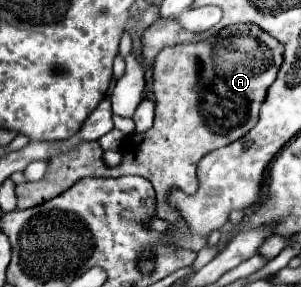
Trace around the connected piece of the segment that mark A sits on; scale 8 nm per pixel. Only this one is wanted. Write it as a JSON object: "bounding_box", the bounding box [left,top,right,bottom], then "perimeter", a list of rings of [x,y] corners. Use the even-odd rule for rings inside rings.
{"bounding_box":[16,25,284,251],"perimeter":[[[234,25],[226,29],[228,35],[248,35],[248,37],[210,37],[200,43],[186,43],[178,47],[166,47],[160,51],[156,57],[154,65],[154,83],[152,83],[152,93],[154,93],[154,105],[156,105],[156,115],[154,115],[154,125],[142,135],[128,135],[124,141],[124,159],[118,167],[106,167],[103,163],[103,151],[97,141],[97,151],[95,151],[95,165],[88,165],[88,143],[78,145],[74,151],[68,151],[60,157],[54,157],[48,161],[50,169],[44,179],[36,183],[24,183],[16,185],[16,195],[18,195],[18,209],[34,207],[40,205],[66,189],[70,189],[76,181],[84,177],[122,177],[122,175],[140,175],[146,177],[156,191],[156,217],[170,221],[170,231],[166,235],[166,243],[190,251],[200,251],[206,244],[207,237],[196,238],[196,236],[186,235],[186,223],[178,213],[168,205],[168,193],[172,187],[182,189],[184,193],[196,193],[198,181],[196,181],[196,165],[198,161],[218,149],[224,147],[240,137],[244,137],[258,121],[258,109],[266,97],[266,89],[274,83],[276,73],[282,65],[282,53],[284,47],[264,33],[258,25]],[[182,55],[196,55],[198,65],[196,67],[184,67],[186,71],[192,71],[198,75],[196,79],[196,99],[168,99],[168,61],[172,73],[178,77],[186,73],[178,61]]]}

